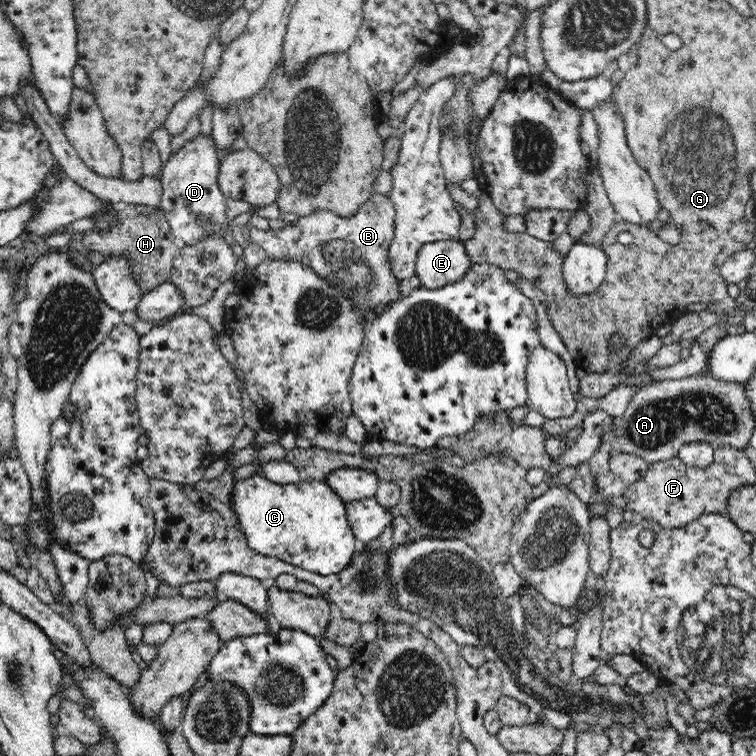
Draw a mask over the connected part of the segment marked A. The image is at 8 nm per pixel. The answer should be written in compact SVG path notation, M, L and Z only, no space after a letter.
M706 374L655 382L640 389L618 419L614 433L620 450L651 463L676 457L679 448L689 442L742 449L749 444L754 428L744 384L716 380Z

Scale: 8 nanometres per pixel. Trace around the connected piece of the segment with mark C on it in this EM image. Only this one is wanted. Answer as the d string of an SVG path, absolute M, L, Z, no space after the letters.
M259 472L235 481L231 500L236 527L244 534L248 547L258 554L328 576L344 570L359 548L346 518L345 503L324 481L276 484Z

